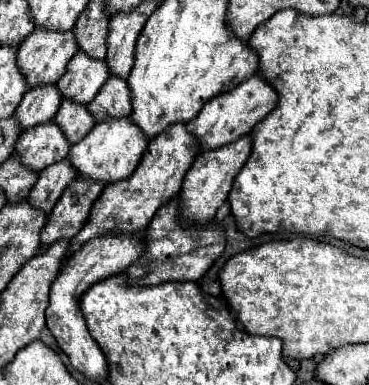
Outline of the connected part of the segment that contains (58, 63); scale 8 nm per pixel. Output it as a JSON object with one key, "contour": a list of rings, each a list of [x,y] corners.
{"contour":[[[35,29],[19,45],[19,69],[27,77],[29,89],[35,85],[55,85],[69,63],[69,59],[79,51],[73,31],[49,31]]]}

